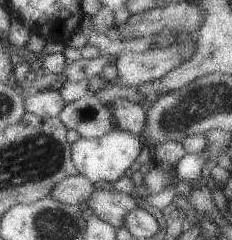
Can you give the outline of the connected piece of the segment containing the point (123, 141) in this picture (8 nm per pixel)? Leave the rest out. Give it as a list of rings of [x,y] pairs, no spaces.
[[[114,127],[95,138],[78,136],[69,146],[71,147],[71,160],[76,166],[78,174],[92,183],[96,183],[96,181],[113,183],[136,167],[136,156],[143,148],[144,143],[140,135],[134,135]]]

